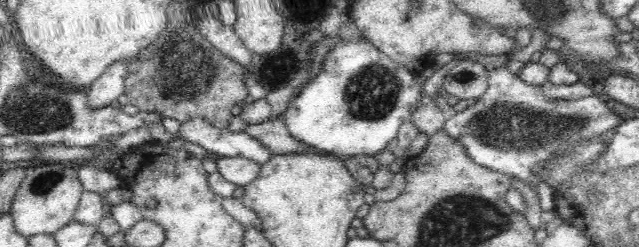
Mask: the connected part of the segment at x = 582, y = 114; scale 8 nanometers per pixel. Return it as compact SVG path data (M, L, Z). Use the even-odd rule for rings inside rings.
M504 64L489 71L487 90L463 112L448 116L442 129L457 137L479 166L512 176L532 187L537 181L532 168L539 166L549 154L560 153L581 139L611 130L623 122L601 100L600 93L598 90L579 100L553 100L547 98L540 87L523 82L519 73L511 72Z

